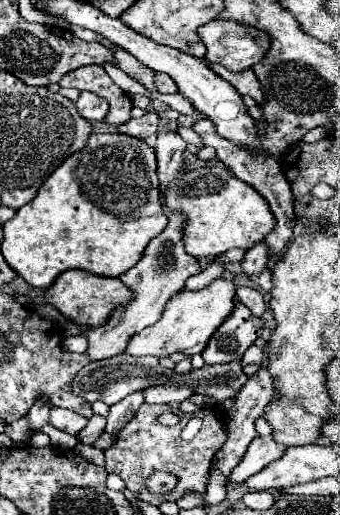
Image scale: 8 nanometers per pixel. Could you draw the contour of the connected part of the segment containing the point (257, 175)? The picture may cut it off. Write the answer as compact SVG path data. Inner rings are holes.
M208 119L198 121L198 123L194 125L194 131L200 135L200 139L202 139L206 145L212 145L212 147L216 149L218 159L222 159L222 163L224 163L240 181L244 181L244 183L248 183L250 187L254 187L254 189L266 199L266 203L270 205L270 211L272 211L272 215L274 215L274 219L276 219L276 227L274 227L274 231L270 231L270 235L266 235L264 243L266 243L268 249L270 249L270 257L274 257L274 259L268 263L268 269L272 269L272 267L276 265L276 261L278 261L276 253L282 253L284 247L288 245L288 241L290 241L290 237L292 237L294 223L296 223L296 221L294 221L294 203L292 203L292 201L294 201L294 195L292 195L292 189L290 189L288 179L284 177L282 165L280 165L274 157L268 157L268 159L266 159L266 157L262 157L262 155L258 155L258 153L246 151L244 147L238 147L238 145L230 143L228 139L218 137L218 133L214 131L214 123L210 123Z

